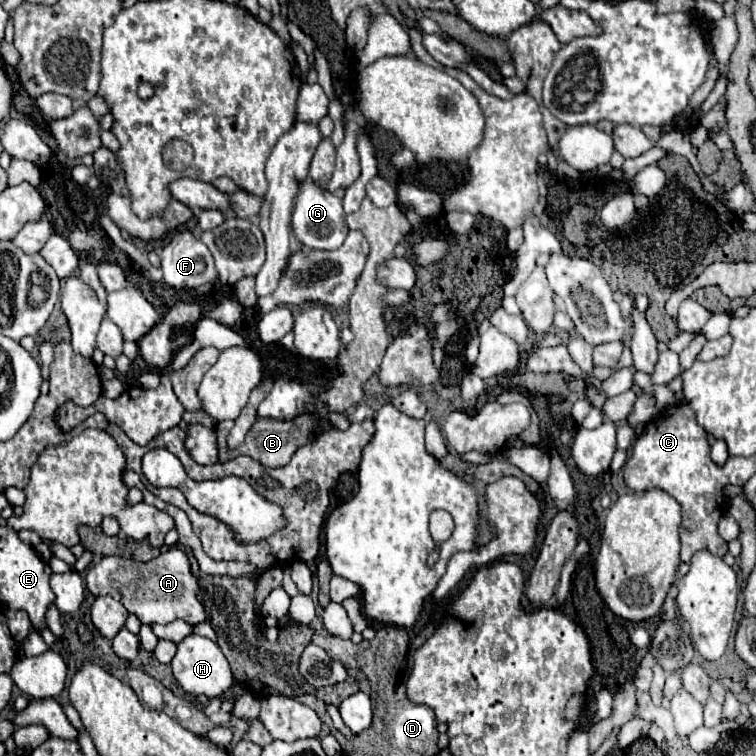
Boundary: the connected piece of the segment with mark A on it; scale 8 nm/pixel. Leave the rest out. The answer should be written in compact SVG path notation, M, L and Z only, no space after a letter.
M173 545L149 563L139 563L123 557L103 557L87 573L87 589L95 597L109 595L125 605L125 609L141 619L141 623L171 623L183 619L187 623L207 621L205 609L197 599L199 581L191 571L189 555Z

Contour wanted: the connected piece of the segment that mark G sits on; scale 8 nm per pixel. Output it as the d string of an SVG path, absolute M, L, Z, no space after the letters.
M303 181L299 187L299 193L295 197L291 227L293 227L297 241L309 249L337 249L343 245L349 233L349 227L345 223L345 211L341 207L341 199L337 199L329 191L323 191L313 181Z

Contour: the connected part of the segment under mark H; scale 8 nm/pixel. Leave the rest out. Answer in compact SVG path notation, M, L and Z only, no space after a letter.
M189 635L177 645L177 653L171 661L171 667L173 667L173 675L175 675L177 683L183 687L183 691L187 691L191 695L203 693L209 699L213 699L213 697L219 697L225 689L229 689L233 685L231 667L227 663L225 655L221 653L219 645L213 643L211 639L205 639L199 635Z

